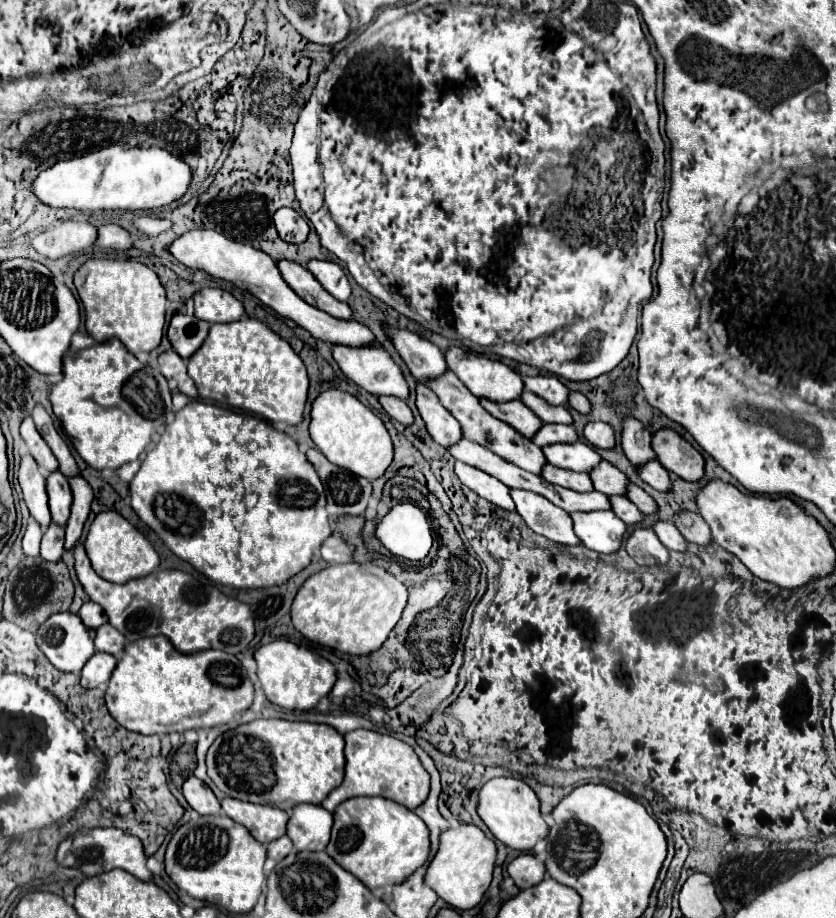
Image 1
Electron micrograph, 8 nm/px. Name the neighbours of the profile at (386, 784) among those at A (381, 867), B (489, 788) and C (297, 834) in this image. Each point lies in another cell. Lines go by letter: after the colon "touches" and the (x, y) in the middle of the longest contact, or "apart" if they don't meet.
A: touches (375, 796)
B: apart
C: touches (325, 809)

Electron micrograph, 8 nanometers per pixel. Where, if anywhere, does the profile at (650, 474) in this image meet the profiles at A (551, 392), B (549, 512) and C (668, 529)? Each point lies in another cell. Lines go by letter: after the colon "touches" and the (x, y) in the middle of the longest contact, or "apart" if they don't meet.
A: apart
B: apart
C: apart

